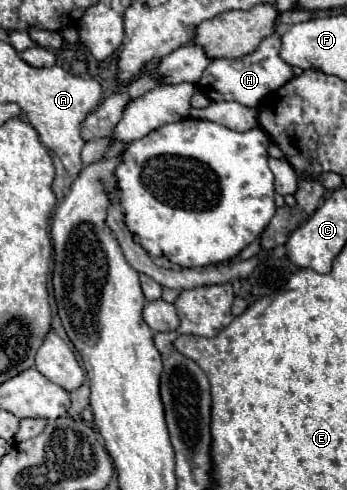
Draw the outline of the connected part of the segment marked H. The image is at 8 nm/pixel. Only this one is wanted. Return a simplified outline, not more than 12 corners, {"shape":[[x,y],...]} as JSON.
{"shape":[[272,34],[248,56],[214,60],[210,100],[258,106],[292,78]]}

